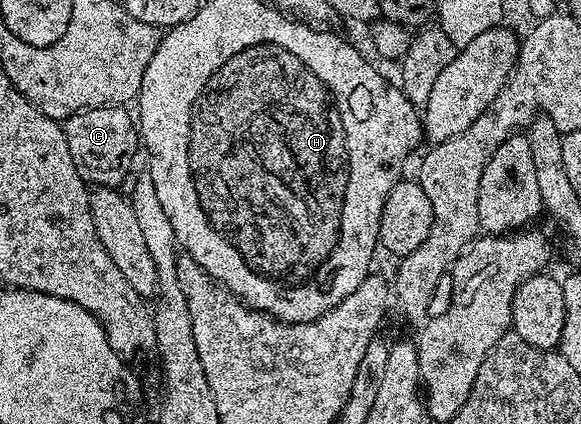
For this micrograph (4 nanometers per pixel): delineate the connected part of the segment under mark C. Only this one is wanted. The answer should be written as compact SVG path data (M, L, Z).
M103 106L102 108L90 108L78 112L74 116L63 119L66 145L70 147L70 160L74 160L74 168L78 168L78 176L89 187L110 186L123 187L124 177L132 166L132 157L136 154L136 146L141 145L142 139L137 123L127 114L124 106Z

